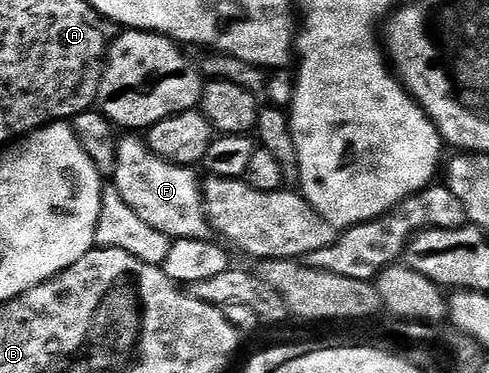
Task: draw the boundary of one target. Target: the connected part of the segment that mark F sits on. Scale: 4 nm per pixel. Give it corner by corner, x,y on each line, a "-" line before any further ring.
123,136
115,147
113,185
121,194
121,199
149,227
155,228
170,240
176,238
210,239
213,231
207,223
207,213
203,207
201,178
189,166
178,166
161,160
147,147
139,136

